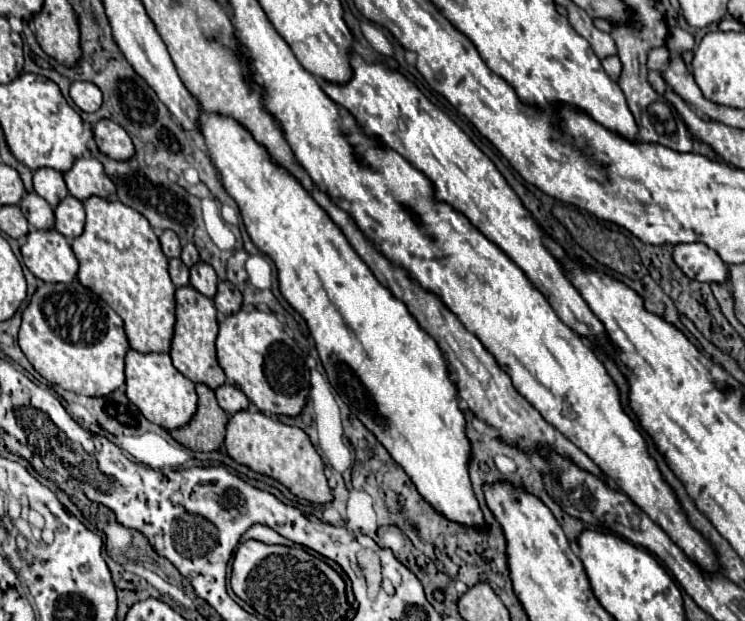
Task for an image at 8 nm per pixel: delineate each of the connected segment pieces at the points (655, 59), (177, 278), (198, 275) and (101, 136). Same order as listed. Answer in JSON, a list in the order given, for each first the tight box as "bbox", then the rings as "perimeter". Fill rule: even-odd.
[{"bbox":[647,45,671,71],"perimeter":[[[663,45],[663,47],[657,47],[657,49],[653,49],[653,51],[649,53],[647,67],[649,67],[649,69],[657,69],[657,71],[665,71],[669,57],[671,57],[671,53],[669,53],[667,45]]]},{"bbox":[169,259,189,287],"perimeter":[[[169,259],[169,275],[175,287],[189,285],[189,269],[183,265],[181,259]]]},{"bbox":[191,263,219,299],"perimeter":[[[199,263],[199,265],[191,267],[191,285],[199,293],[203,293],[205,297],[209,297],[209,299],[215,297],[217,283],[219,283],[219,279],[217,279],[217,273],[215,273],[215,269],[211,265]]]},{"bbox":[93,121,135,161],"perimeter":[[[99,121],[93,127],[95,133],[95,143],[101,149],[101,153],[105,153],[109,159],[115,161],[129,161],[135,155],[135,147],[131,137],[127,135],[127,131],[117,125],[115,121]]]}]

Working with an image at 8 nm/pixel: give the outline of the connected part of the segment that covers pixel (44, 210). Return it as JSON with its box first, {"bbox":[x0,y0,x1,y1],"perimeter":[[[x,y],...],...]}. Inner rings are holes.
{"bbox":[19,193,55,229],"perimeter":[[[25,193],[19,207],[33,229],[53,229],[55,225],[53,207],[47,205],[47,201],[37,193]]]}

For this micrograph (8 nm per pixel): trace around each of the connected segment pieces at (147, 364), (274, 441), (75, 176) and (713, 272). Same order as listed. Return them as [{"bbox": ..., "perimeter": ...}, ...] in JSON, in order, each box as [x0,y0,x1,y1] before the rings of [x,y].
[{"bbox":[125,349,197,431],"perimeter":[[[129,349],[125,359],[125,375],[127,375],[127,397],[131,403],[139,407],[139,411],[149,419],[151,423],[173,431],[191,421],[191,417],[197,411],[197,393],[195,383],[191,383],[187,377],[183,377],[171,363],[171,357],[167,353],[139,353],[135,349]]]},{"bbox":[225,409,333,503],"perimeter":[[[255,409],[239,411],[231,415],[227,423],[225,449],[237,463],[249,467],[255,473],[277,479],[299,499],[307,499],[311,503],[333,501],[331,487],[325,477],[325,465],[315,447],[311,445],[307,433],[299,427],[283,425],[281,421],[275,421],[273,417],[267,417]]]},{"bbox":[63,155,117,201],"perimeter":[[[91,155],[77,159],[71,171],[63,173],[63,177],[65,177],[69,193],[79,201],[85,201],[89,197],[101,197],[107,201],[117,199],[115,183],[107,177],[103,163]]]},{"bbox":[673,243,729,283],"perimeter":[[[679,243],[673,247],[673,261],[691,279],[705,283],[727,281],[729,269],[721,257],[703,243]]]}]

